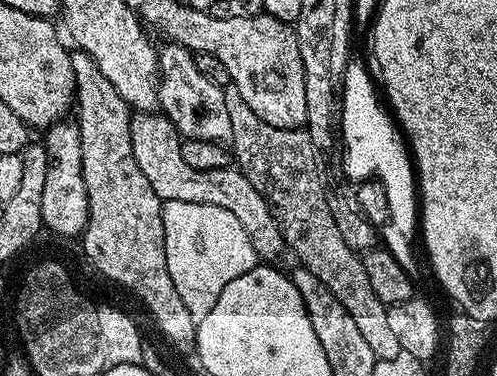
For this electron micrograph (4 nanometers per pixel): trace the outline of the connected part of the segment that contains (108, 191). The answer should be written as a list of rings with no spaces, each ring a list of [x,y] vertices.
[[[80,51],[70,52],[71,67],[75,75],[75,120],[79,127],[79,135],[83,143],[83,183],[87,187],[87,203],[89,204],[89,218],[85,232],[79,238],[79,244],[85,248],[83,257],[96,267],[104,269],[108,274],[106,280],[123,281],[137,289],[145,301],[149,302],[150,309],[157,314],[157,320],[167,332],[167,337],[172,337],[176,342],[177,351],[185,349],[197,340],[197,321],[187,311],[179,293],[173,291],[169,274],[165,272],[165,261],[162,250],[165,247],[163,235],[163,211],[159,195],[155,195],[155,187],[147,183],[147,175],[139,171],[139,163],[135,163],[135,155],[131,151],[131,123],[129,122],[131,110],[129,104],[111,87],[103,71],[95,67],[95,59],[91,55]]]

